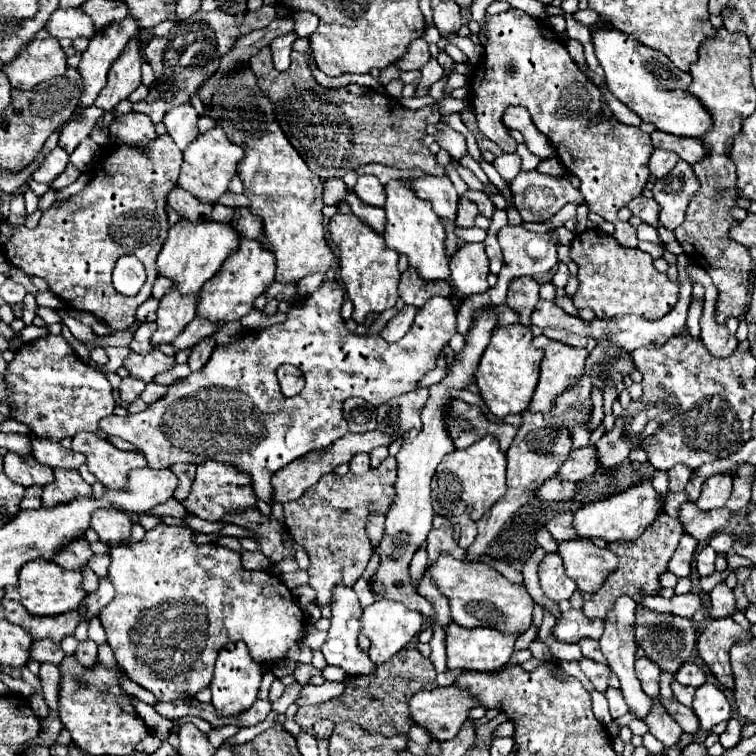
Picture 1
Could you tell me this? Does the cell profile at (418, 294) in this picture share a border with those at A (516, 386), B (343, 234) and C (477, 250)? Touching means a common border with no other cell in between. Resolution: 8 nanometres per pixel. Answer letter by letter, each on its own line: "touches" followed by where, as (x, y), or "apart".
A: apart
B: touches (398, 284)
C: touches (452, 286)

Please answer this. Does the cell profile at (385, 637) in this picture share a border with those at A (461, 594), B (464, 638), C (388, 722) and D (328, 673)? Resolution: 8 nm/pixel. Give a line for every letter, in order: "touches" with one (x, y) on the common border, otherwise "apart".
A: apart
B: apart
C: touches (395, 653)
D: apart

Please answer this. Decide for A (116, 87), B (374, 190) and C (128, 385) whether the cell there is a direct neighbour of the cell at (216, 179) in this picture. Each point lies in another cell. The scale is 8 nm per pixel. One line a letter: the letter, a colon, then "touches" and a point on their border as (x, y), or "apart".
A: apart
B: apart
C: apart

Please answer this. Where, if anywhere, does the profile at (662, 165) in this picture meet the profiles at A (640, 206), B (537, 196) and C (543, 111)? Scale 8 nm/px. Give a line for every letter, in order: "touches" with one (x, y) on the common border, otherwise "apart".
A: apart
B: apart
C: touches (648, 162)

